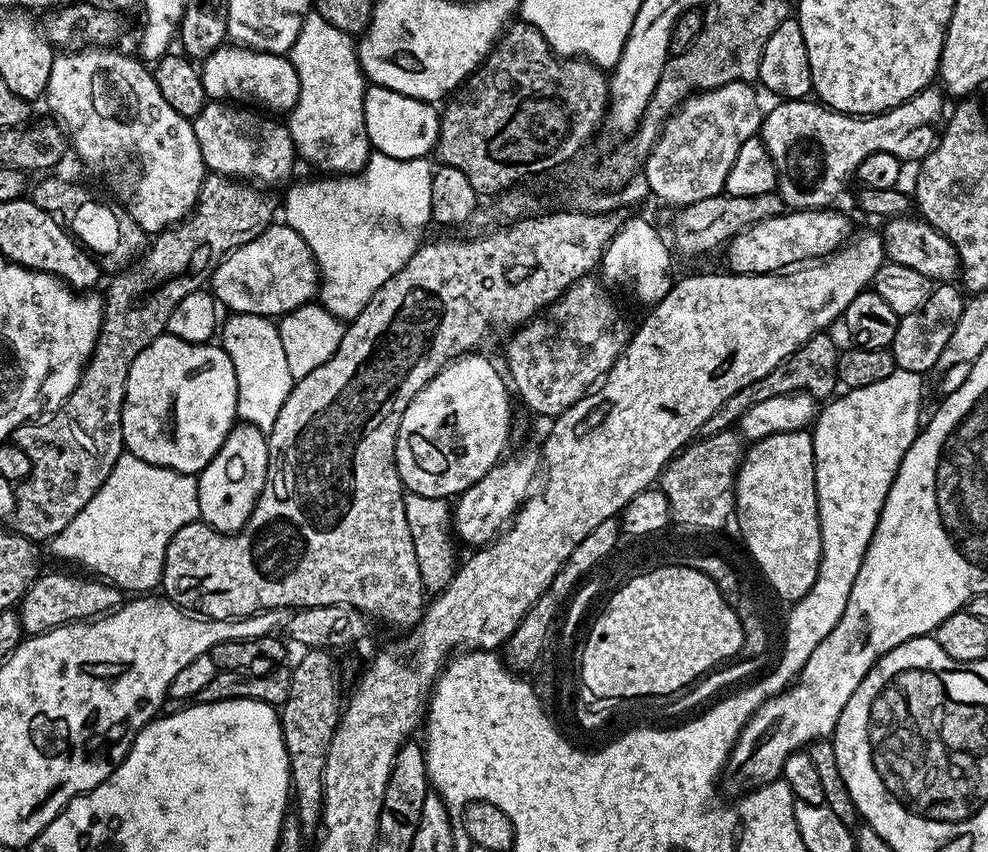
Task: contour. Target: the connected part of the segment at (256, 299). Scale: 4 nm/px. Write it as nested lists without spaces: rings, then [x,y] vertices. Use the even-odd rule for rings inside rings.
[[[273,222],[258,238],[233,248],[212,271],[208,286],[211,295],[223,307],[225,304],[229,313],[281,318],[317,299],[320,269],[310,246],[296,231],[286,222]]]

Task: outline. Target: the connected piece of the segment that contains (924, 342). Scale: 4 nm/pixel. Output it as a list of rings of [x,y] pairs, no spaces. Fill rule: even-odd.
[[[952,282],[937,283],[930,298],[926,298],[918,310],[900,317],[890,349],[897,368],[921,374],[928,374],[928,371],[936,368],[938,358],[942,358],[942,350],[946,350],[946,342],[950,342],[950,334],[954,334],[954,326],[958,326],[958,318],[962,318],[966,303],[965,293],[959,287],[956,289],[956,286]]]

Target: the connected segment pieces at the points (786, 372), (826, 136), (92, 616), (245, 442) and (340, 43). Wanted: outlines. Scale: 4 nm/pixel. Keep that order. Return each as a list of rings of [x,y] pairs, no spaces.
[[[827,331],[815,332],[802,347],[794,350],[794,354],[790,354],[790,358],[774,366],[774,370],[770,370],[766,378],[758,378],[758,382],[750,382],[750,386],[742,386],[738,394],[730,394],[730,398],[726,398],[726,402],[722,402],[720,409],[710,414],[708,421],[700,427],[699,435],[713,436],[719,432],[729,431],[739,421],[740,416],[746,414],[750,406],[758,406],[762,398],[774,398],[791,392],[806,392],[817,402],[827,401],[837,391],[835,388],[838,388],[836,375],[838,358],[841,354],[841,349],[836,348],[835,342],[828,335]]]
[[[929,86],[896,108],[891,108],[888,112],[877,112],[875,116],[848,116],[844,112],[833,112],[819,102],[811,104],[811,99],[808,98],[784,100],[777,103],[780,104],[777,108],[772,108],[769,112],[767,109],[758,135],[774,162],[776,192],[780,199],[792,210],[827,208],[837,203],[835,200],[839,198],[844,183],[853,179],[856,167],[866,158],[870,158],[870,154],[894,154],[902,162],[923,161],[938,139],[938,128],[935,128],[935,124],[939,125],[945,115],[944,100],[946,101],[945,93],[939,87]]]
[[[47,572],[36,577],[18,605],[20,626],[28,636],[41,636],[43,632],[60,628],[63,624],[95,620],[114,611],[122,603],[121,589],[103,579],[89,578],[87,575],[67,576],[64,572]]]
[[[237,423],[214,458],[198,474],[200,520],[219,532],[240,532],[250,518],[268,477],[268,441],[253,424]]]
[[[311,11],[302,22],[302,30],[298,30],[298,38],[290,53],[294,70],[298,74],[300,89],[298,102],[287,113],[288,133],[296,144],[296,151],[301,161],[309,160],[317,164],[324,174],[356,174],[363,169],[370,155],[366,123],[363,122],[363,96],[366,89],[366,77],[360,68],[360,57],[353,37],[347,32],[338,30],[338,26],[330,26],[326,18]]]

